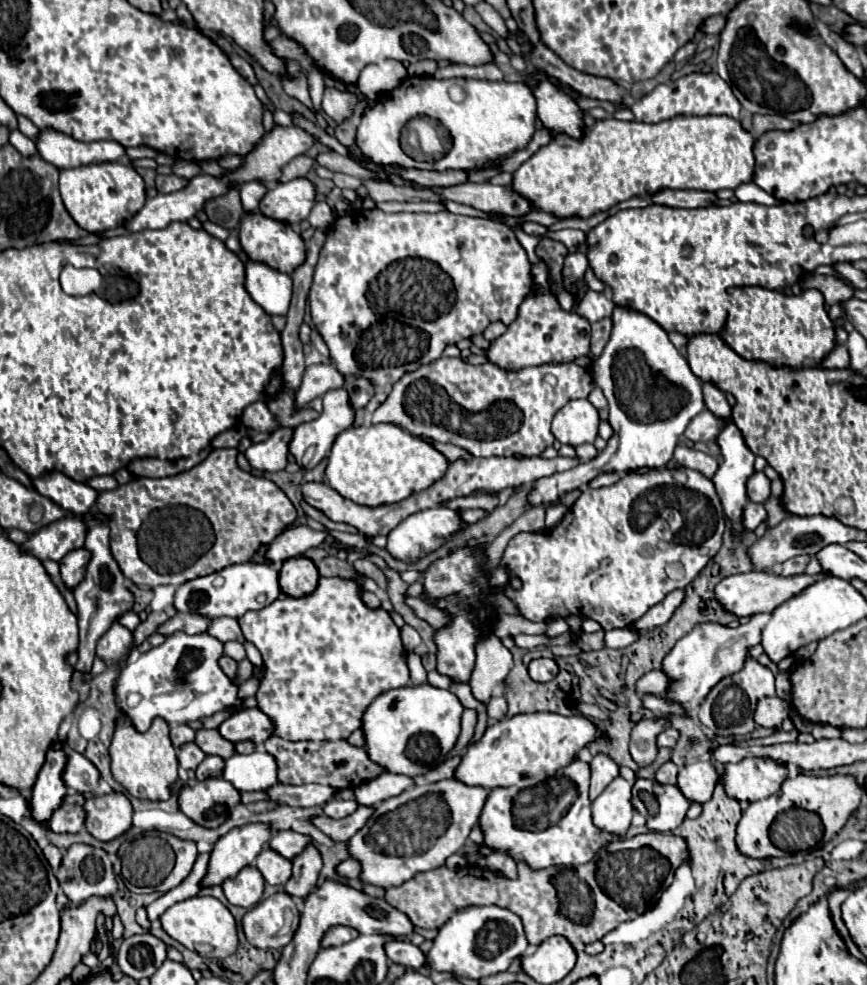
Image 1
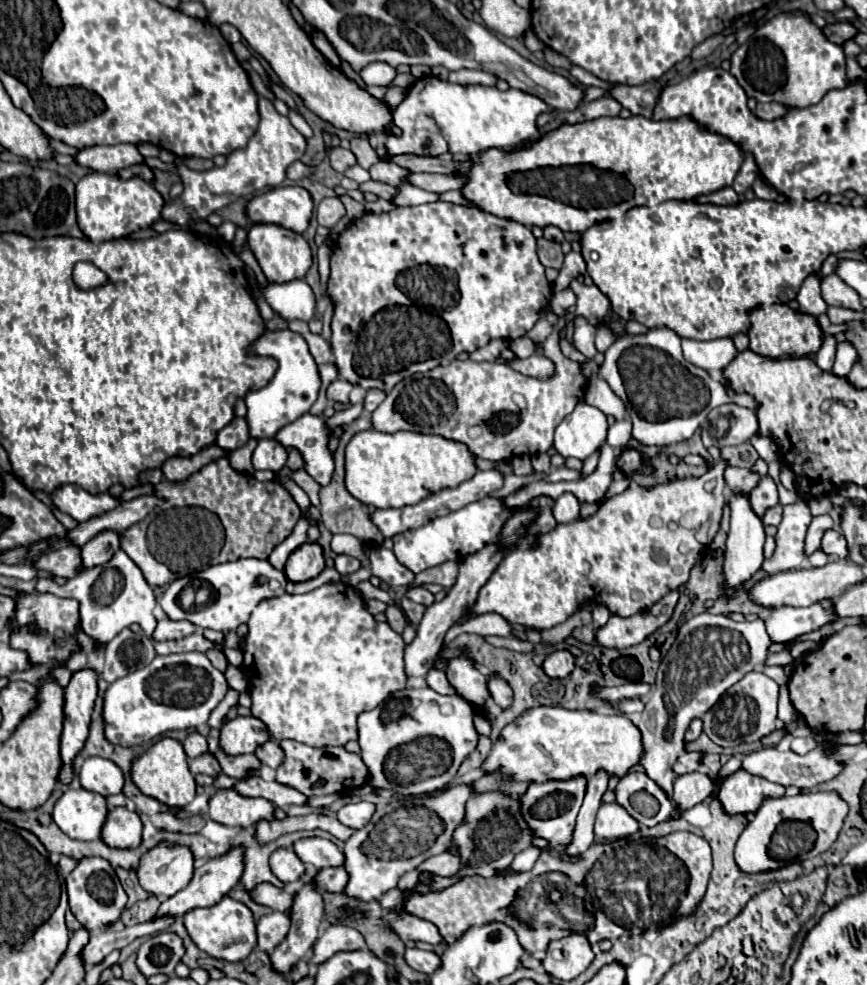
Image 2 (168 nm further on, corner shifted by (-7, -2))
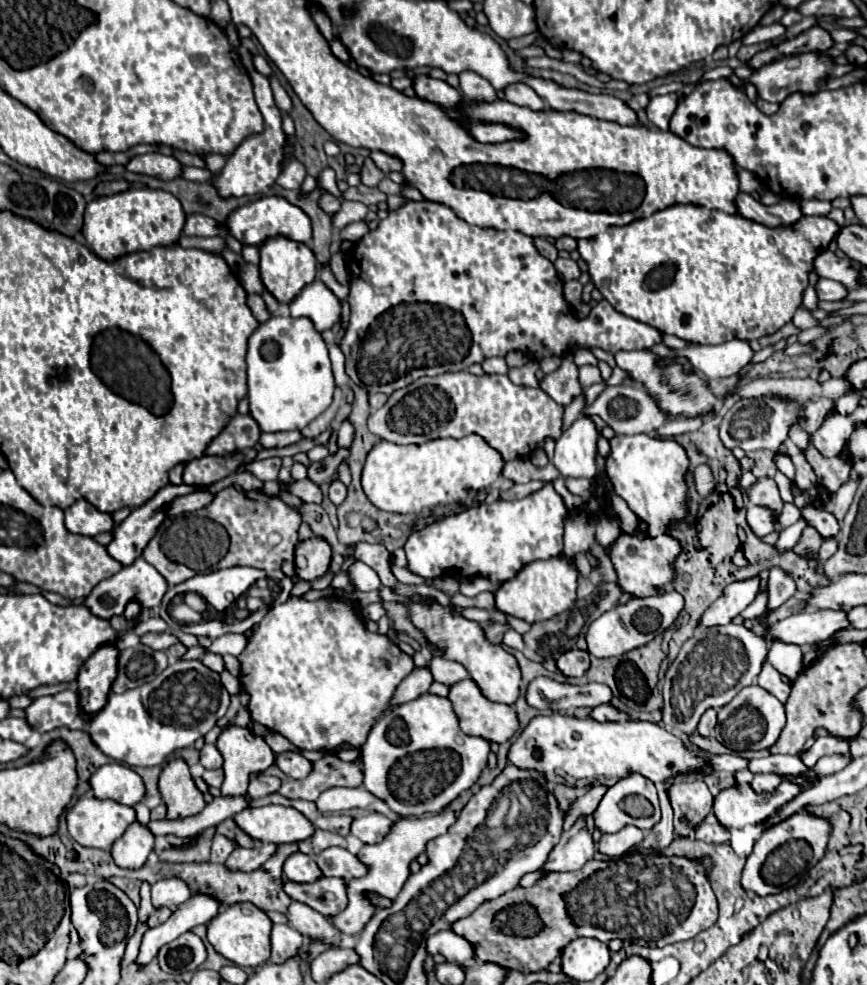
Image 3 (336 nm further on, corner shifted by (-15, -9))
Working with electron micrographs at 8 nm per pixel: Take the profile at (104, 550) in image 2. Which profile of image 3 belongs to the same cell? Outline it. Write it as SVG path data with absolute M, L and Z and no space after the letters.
M168 484L160 492L156 492L156 496L148 500L148 504L136 508L124 522L120 522L112 530L112 542L106 546L108 554L122 566L132 564L142 554L150 538L156 534L156 528L162 524L164 508L168 506L168 502L192 490L194 488L186 484Z

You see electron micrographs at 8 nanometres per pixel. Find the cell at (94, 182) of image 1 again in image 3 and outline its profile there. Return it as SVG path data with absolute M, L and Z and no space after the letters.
M140 188L126 190L112 196L98 196L86 206L82 234L92 252L104 260L114 260L136 250L148 250L152 246L168 246L178 242L186 214L176 196L164 190Z

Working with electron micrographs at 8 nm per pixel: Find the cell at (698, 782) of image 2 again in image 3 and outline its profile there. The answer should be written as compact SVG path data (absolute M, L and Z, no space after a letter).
M678 778L670 788L668 796L674 808L674 828L680 836L686 836L712 812L712 794L704 780L688 782Z

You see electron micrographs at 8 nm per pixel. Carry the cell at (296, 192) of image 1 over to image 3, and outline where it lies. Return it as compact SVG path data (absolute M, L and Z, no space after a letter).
M264 196L246 206L236 208L228 216L226 226L228 226L228 232L236 240L240 240L242 244L254 244L254 246L260 246L270 236L288 236L290 240L304 242L304 244L308 244L312 240L312 222L310 222L308 214L302 208L290 204L282 196Z

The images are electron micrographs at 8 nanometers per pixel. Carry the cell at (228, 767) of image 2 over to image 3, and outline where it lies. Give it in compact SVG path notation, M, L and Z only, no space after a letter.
M254 774L250 776L250 784L248 784L248 796L252 798L262 798L268 794L278 792L280 788L280 778L278 776L266 776L266 774Z

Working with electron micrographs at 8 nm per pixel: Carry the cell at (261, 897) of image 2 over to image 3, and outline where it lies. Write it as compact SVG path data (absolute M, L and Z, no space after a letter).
M292 902L288 906L288 922L290 926L294 926L302 936L308 936L310 940L320 940L320 942L328 942L332 946L340 944L338 938L338 930L314 908L302 904L302 902Z

